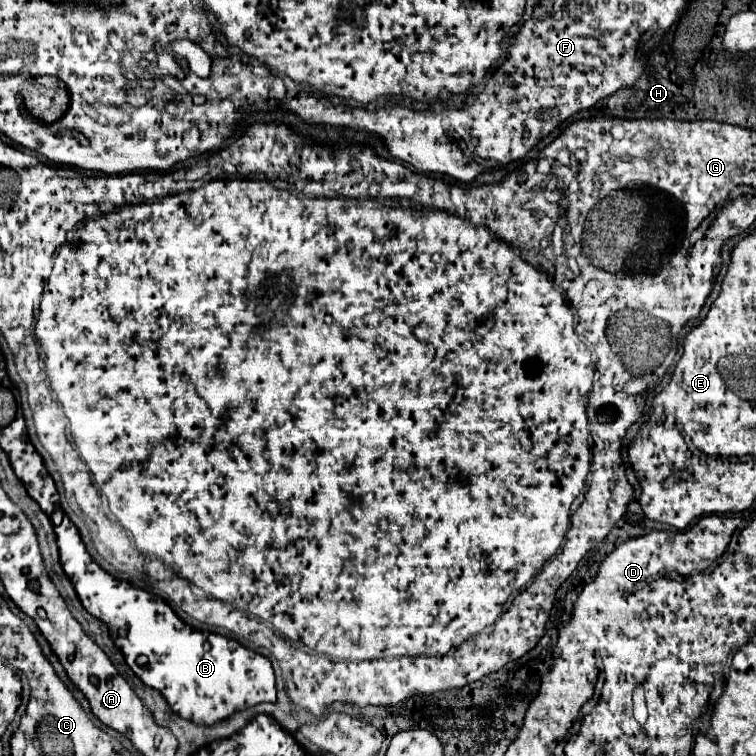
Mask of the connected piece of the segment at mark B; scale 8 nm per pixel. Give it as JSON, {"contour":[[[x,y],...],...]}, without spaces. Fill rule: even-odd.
{"contour":[[[63,517],[63,523],[59,523],[55,527],[55,533],[57,533],[61,565],[63,565],[65,573],[69,575],[83,607],[93,617],[101,619],[109,627],[111,639],[125,655],[125,661],[133,669],[133,673],[145,685],[157,689],[179,717],[193,721],[197,725],[213,725],[217,721],[231,717],[237,709],[253,707],[253,705],[265,703],[265,701],[275,703],[275,675],[273,675],[271,661],[267,657],[245,649],[235,639],[229,639],[229,637],[223,637],[217,633],[209,633],[209,631],[197,631],[197,629],[185,625],[161,597],[147,593],[147,591],[131,585],[129,581],[111,577],[85,551],[81,535],[79,535],[77,527],[69,521],[69,517]]]}

